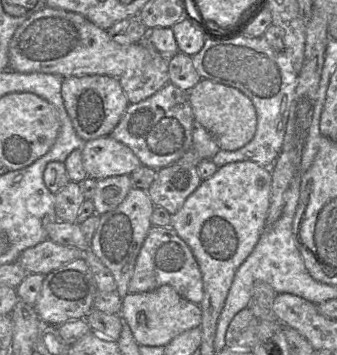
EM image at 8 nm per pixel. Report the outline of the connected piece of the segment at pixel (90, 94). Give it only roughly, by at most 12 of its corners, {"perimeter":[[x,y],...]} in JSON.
{"perimeter":[[118,78],[63,79],[84,141],[109,136],[130,104]]}

